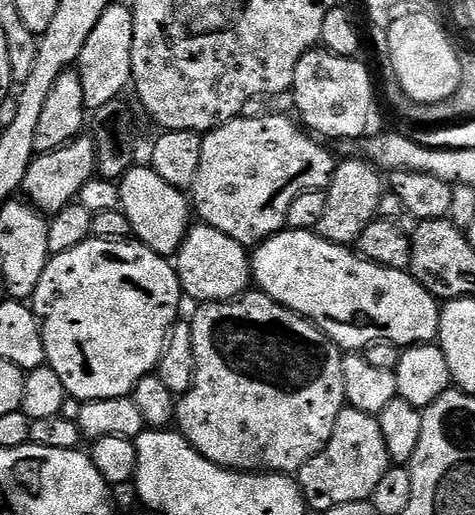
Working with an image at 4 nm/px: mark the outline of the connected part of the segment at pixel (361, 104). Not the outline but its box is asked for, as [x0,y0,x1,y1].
[291,49,373,139]

